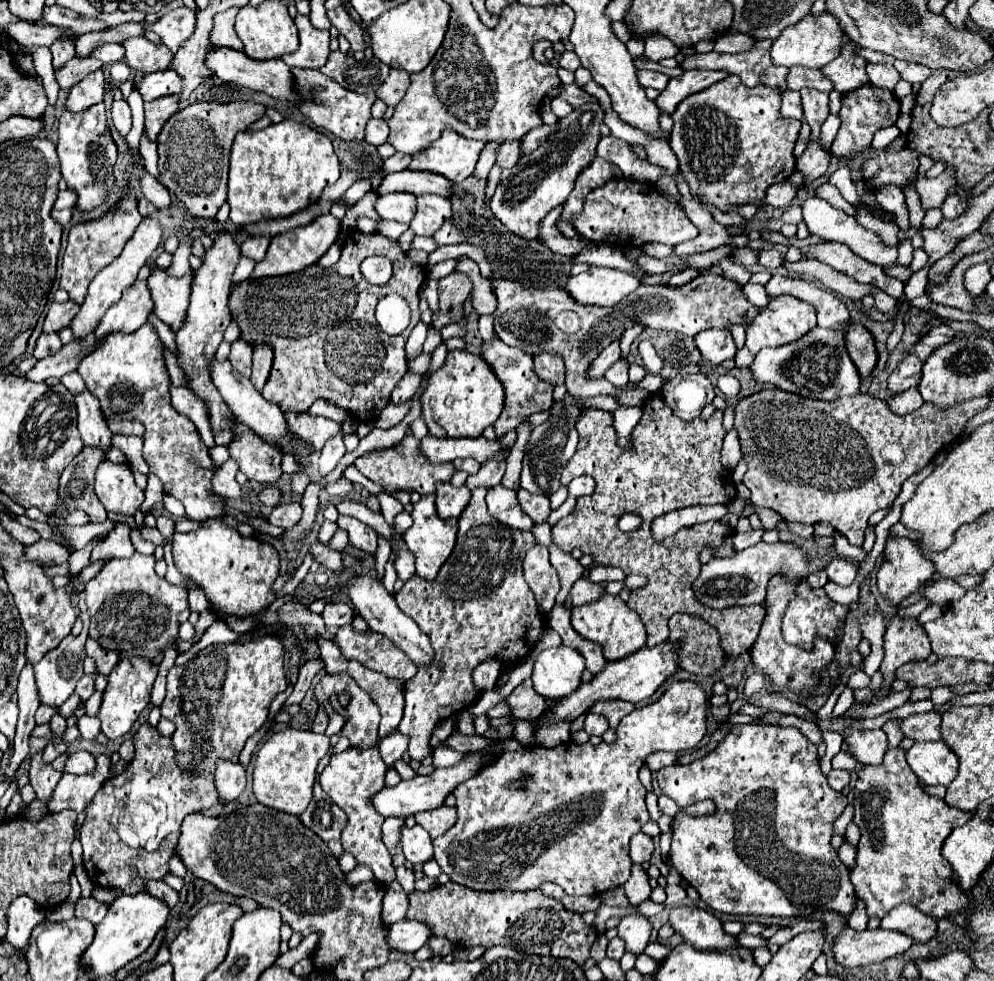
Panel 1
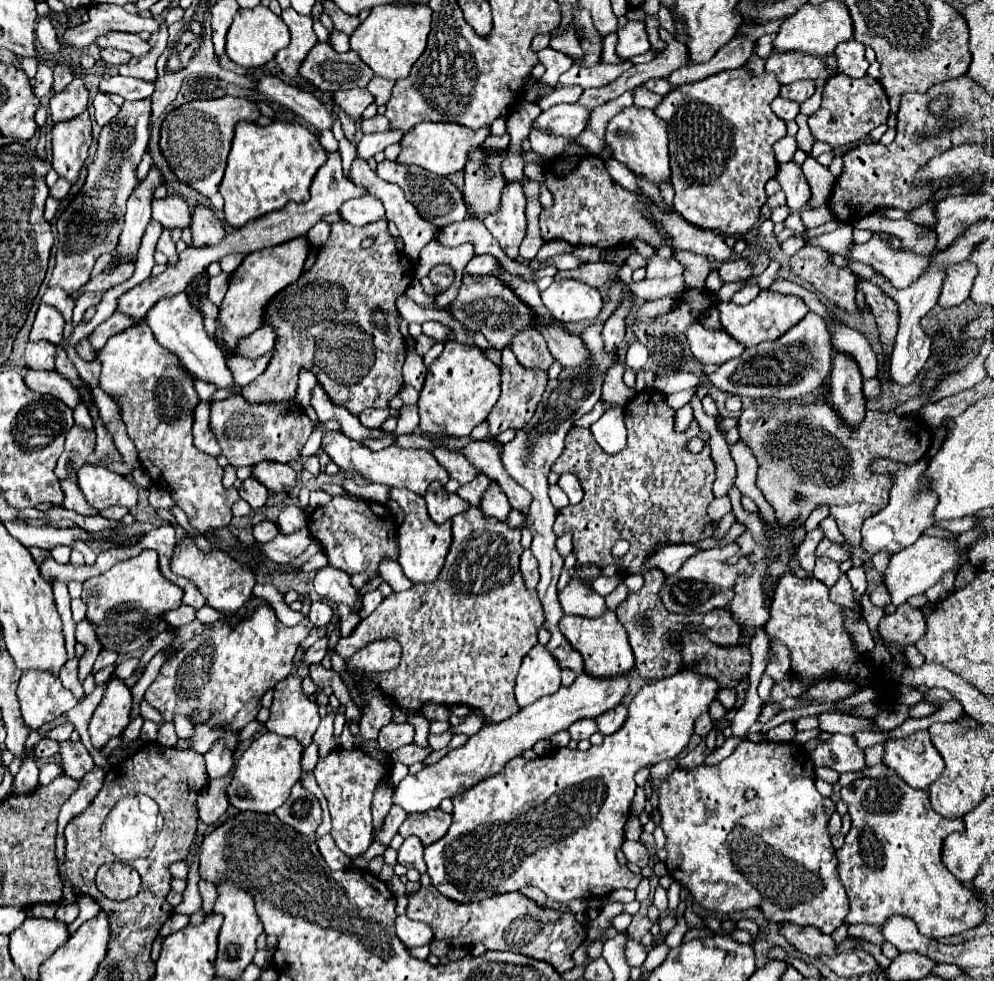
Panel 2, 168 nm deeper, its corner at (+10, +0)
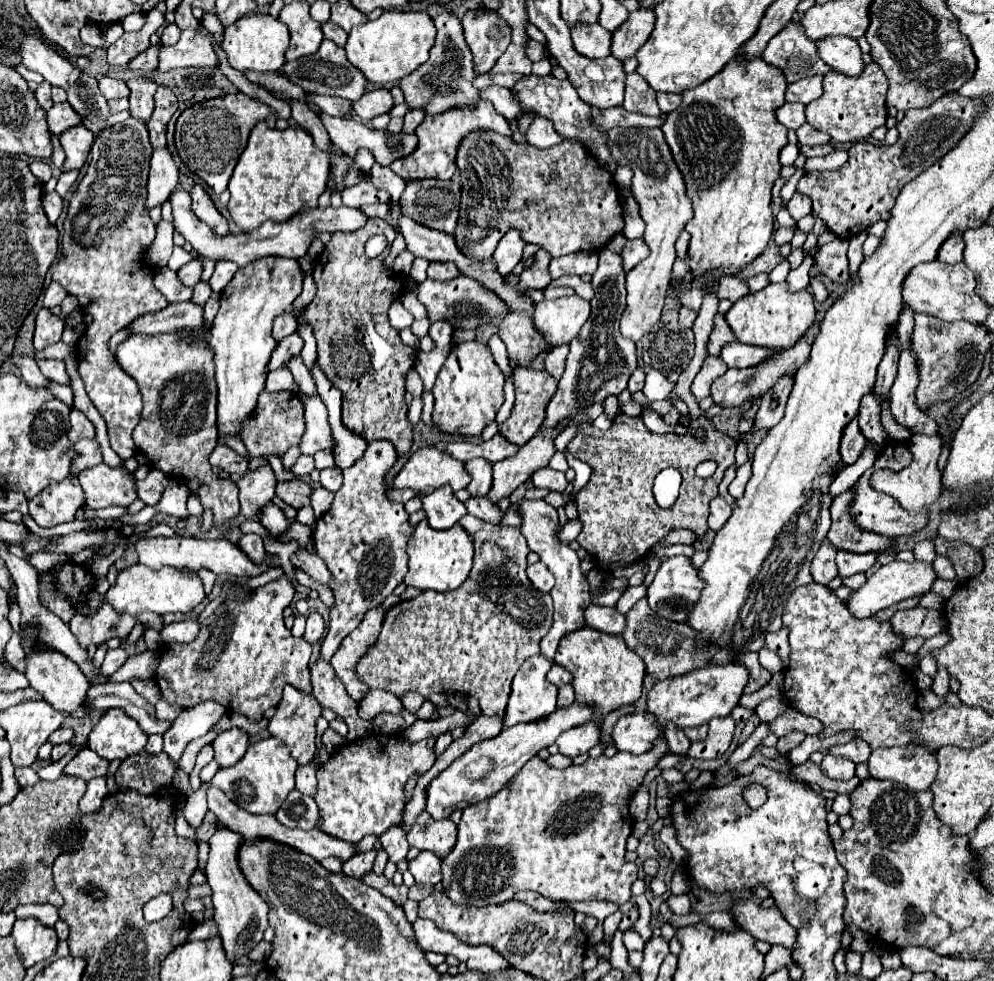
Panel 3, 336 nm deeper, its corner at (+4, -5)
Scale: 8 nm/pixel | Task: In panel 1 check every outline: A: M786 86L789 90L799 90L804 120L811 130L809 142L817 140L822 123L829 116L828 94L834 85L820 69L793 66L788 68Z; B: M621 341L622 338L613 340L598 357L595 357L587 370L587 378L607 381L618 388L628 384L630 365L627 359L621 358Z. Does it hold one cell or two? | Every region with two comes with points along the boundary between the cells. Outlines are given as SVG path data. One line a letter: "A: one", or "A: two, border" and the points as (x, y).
A: two, border (799, 90), (802, 87), (811, 87), (828, 93)
B: two, border (620, 357), (602, 375), (603, 380)

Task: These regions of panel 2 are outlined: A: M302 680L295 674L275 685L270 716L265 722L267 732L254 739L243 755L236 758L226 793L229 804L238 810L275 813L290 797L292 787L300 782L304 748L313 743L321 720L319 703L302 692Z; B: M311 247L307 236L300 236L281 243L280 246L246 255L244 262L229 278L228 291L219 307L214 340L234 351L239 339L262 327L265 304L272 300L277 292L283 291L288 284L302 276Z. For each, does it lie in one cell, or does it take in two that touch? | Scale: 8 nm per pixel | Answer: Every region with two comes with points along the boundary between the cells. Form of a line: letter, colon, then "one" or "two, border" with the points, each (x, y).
A: two, border (267, 731), (270, 730), (284, 736), (294, 736), (305, 747)
B: one

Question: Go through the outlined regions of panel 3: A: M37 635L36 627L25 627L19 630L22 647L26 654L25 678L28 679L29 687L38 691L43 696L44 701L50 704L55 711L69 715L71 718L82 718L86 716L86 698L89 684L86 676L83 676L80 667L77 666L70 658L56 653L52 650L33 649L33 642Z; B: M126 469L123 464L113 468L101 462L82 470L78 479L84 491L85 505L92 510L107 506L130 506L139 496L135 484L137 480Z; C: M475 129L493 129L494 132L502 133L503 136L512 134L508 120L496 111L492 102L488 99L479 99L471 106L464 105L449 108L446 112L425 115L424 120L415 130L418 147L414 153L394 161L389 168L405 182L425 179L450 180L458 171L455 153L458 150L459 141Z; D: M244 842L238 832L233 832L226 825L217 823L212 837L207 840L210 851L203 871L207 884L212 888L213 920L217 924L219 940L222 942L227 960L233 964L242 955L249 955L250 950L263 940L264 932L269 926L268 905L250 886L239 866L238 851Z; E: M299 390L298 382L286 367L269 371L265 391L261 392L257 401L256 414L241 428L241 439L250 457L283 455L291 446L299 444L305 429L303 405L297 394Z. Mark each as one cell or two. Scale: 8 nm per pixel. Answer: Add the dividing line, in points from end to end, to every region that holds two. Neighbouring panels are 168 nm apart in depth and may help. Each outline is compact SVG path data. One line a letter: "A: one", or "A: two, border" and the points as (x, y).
A: one
B: one
C: one
D: one
E: two, border (265, 391), (288, 390), (296, 393)

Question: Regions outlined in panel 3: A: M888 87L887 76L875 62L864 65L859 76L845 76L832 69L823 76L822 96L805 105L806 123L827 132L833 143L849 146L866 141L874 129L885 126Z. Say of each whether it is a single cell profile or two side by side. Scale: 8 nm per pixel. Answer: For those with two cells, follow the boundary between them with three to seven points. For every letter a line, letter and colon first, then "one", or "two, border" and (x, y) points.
A: one

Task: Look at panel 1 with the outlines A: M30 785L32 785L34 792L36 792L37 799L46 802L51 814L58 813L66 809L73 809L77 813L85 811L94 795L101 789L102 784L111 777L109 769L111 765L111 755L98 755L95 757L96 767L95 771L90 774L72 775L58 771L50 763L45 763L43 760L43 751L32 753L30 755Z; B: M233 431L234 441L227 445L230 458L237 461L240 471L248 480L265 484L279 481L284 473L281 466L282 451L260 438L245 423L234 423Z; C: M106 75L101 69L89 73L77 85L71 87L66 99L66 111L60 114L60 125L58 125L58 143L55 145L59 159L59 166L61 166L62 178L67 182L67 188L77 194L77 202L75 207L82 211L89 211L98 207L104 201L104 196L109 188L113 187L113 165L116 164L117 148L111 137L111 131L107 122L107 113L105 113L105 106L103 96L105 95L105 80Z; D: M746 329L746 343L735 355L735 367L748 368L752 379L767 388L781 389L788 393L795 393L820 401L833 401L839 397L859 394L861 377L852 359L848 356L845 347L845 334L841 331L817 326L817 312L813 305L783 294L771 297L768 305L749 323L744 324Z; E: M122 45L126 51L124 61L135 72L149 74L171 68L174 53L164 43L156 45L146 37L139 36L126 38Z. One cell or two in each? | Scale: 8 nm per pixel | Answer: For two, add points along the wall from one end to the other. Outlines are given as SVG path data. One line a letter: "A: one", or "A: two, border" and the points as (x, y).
A: two, border (63, 773), (53, 788), (48, 802)
B: one
C: two, border (101, 102), (91, 104), (80, 112), (66, 111)
D: two, border (816, 326), (791, 342), (762, 348), (754, 356), (748, 367)
E: one

